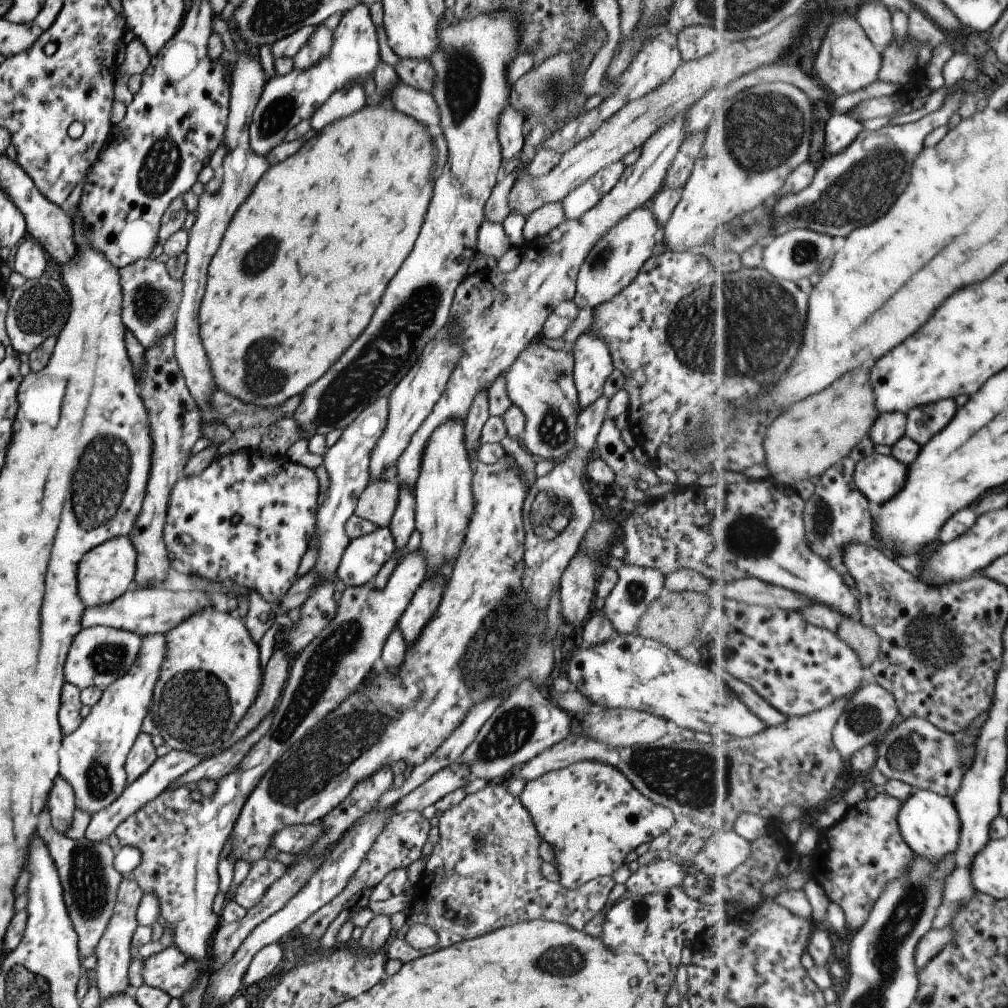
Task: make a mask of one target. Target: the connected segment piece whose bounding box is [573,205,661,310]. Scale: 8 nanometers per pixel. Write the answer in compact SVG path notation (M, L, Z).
M647 205L630 212L600 238L578 270L577 288L573 301L580 310L586 306L598 308L600 304L614 298L636 278L644 263L653 255L654 245L661 236L658 226L660 224L651 206Z

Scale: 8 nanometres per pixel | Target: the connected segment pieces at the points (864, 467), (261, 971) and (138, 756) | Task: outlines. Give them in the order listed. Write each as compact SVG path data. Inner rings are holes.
M875 452L858 464L856 482L872 502L888 504L906 484L910 466L894 455Z
M281 941L269 944L261 948L254 958L252 958L251 963L249 964L244 978L242 978L242 985L244 987L252 986L266 978L282 960L282 955L285 953L283 949L283 944Z
M143 730L134 741L126 758L126 784L132 784L139 776L142 776L157 758L154 744L152 744L152 735Z

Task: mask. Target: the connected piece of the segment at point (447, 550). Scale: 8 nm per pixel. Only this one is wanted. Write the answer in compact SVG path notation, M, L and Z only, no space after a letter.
M450 418L442 422L428 438L420 476L416 480L415 529L420 532L420 552L426 560L425 578L440 576L446 564L455 562L473 513L472 480L468 450L464 444L465 420Z

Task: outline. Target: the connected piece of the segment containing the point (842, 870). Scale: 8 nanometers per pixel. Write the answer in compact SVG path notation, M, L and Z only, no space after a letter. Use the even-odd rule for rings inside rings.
M888 792L878 794L875 799L854 803L840 824L821 831L820 844L811 856L812 870L831 901L844 910L846 931L857 933L867 925L888 886L904 878L916 860L917 854L900 828L902 810L902 799Z

